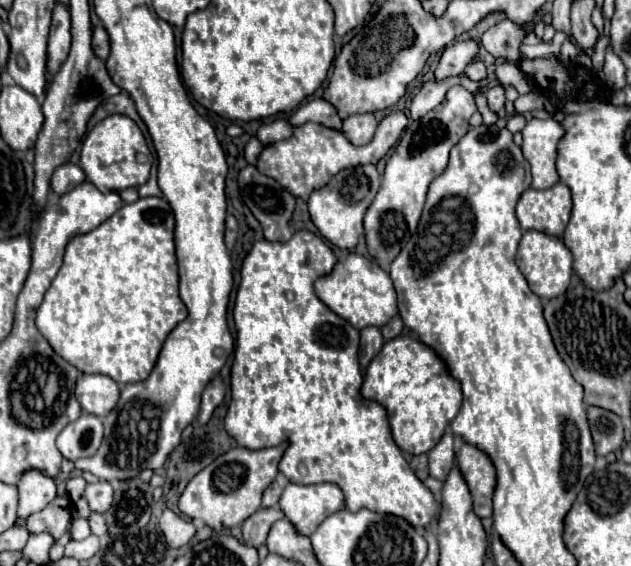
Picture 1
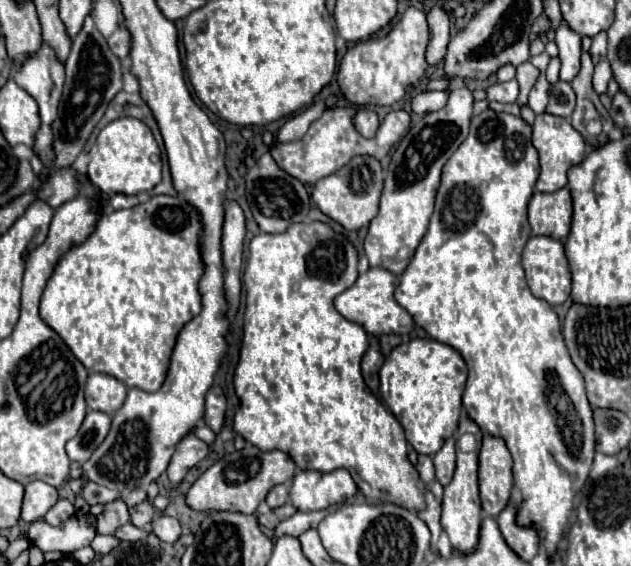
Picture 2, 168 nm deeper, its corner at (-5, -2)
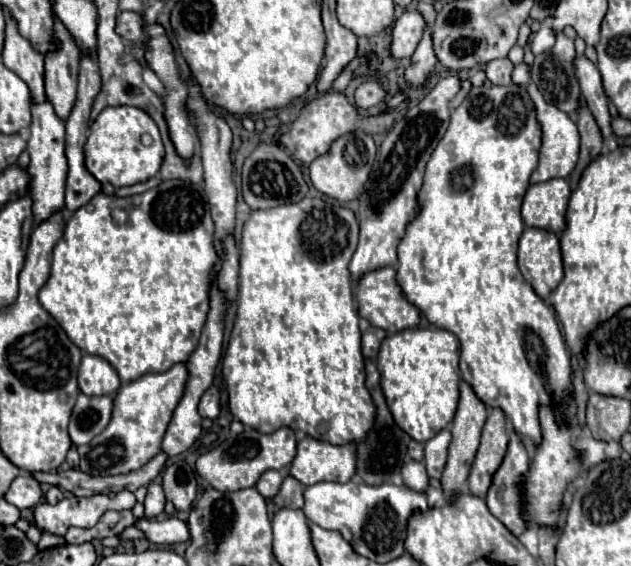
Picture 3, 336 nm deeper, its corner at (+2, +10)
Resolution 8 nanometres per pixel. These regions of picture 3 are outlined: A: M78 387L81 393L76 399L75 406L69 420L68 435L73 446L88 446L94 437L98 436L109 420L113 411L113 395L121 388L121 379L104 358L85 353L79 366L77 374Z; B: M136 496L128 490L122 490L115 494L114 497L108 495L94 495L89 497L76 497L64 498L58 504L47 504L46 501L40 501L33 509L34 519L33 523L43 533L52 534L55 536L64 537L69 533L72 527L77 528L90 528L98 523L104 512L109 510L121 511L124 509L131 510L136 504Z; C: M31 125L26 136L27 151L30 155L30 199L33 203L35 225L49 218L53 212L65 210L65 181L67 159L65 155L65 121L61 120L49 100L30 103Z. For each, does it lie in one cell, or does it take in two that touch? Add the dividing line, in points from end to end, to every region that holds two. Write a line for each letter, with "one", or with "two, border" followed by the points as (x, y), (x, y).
A: two, border (80, 393), (86, 395), (112, 395)
B: one
C: one

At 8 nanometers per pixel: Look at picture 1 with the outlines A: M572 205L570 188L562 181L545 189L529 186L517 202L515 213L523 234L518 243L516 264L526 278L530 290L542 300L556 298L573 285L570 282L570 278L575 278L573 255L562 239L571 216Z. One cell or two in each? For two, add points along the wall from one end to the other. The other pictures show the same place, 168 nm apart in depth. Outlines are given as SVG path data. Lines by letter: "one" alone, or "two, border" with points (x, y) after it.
A: two, border (523, 231), (537, 229), (561, 238)

